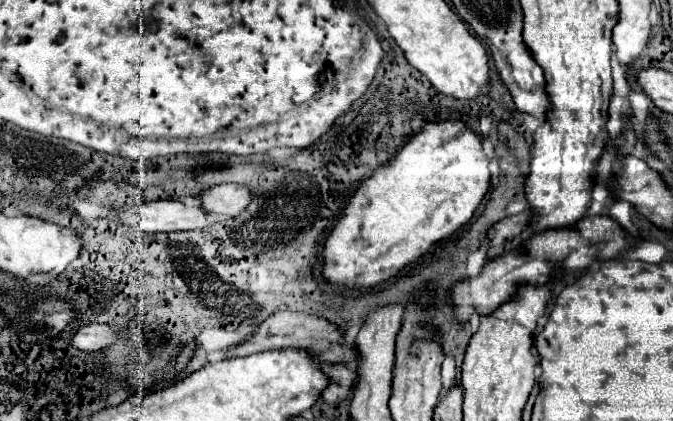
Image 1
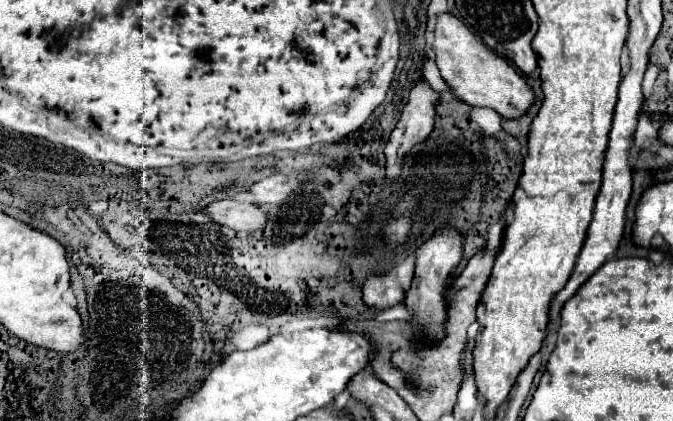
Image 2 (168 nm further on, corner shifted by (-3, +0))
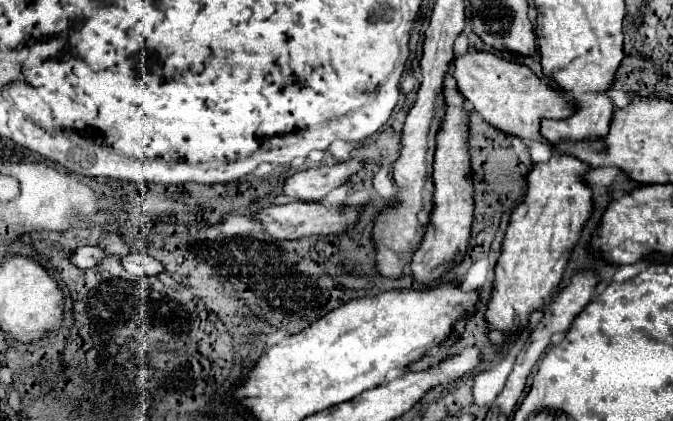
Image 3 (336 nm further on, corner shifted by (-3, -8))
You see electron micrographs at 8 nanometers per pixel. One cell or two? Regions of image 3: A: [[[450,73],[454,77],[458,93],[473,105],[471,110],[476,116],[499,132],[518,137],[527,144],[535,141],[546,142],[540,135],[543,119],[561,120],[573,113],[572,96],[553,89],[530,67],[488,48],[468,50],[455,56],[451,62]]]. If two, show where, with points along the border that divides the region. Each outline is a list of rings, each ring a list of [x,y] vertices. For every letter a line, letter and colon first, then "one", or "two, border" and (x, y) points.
A: one

